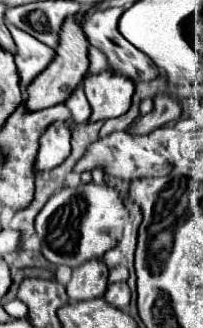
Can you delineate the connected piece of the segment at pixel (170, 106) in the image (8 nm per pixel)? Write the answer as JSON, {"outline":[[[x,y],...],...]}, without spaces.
{"outline":[[[166,92],[156,94],[154,96],[154,110],[150,114],[142,116],[138,120],[138,124],[128,132],[130,134],[148,134],[148,132],[168,124],[174,118],[178,120],[180,114],[182,114],[182,110],[180,110],[180,100],[178,98],[172,98],[172,94],[166,94]]]}

